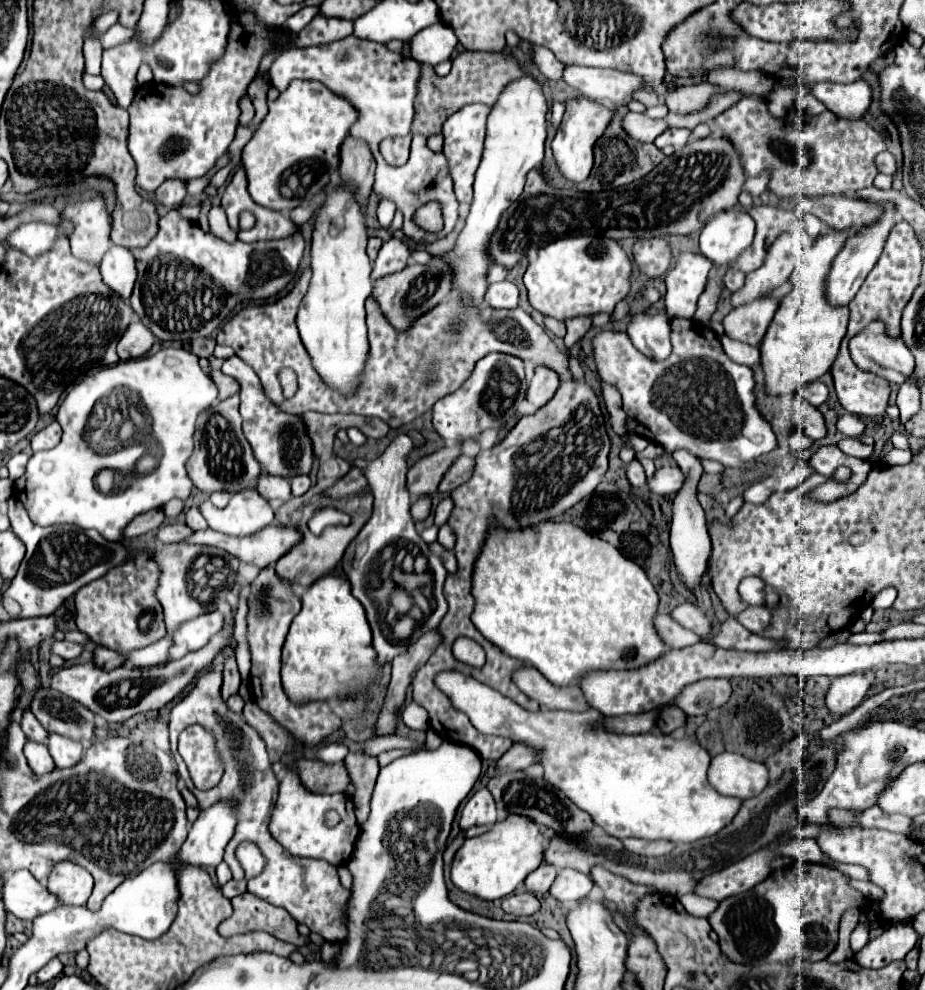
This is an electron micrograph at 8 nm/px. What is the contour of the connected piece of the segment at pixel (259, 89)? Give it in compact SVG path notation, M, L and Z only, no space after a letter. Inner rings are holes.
M258 74L258 76L252 80L252 84L248 86L248 96L250 96L250 100L252 100L254 108L256 108L256 116L254 116L252 124L250 124L250 130L252 130L252 132L256 130L256 126L260 124L260 120L262 120L262 118L266 116L266 112L268 112L268 108L266 108L266 92L268 92L268 88L270 88L270 80L268 80L264 74Z

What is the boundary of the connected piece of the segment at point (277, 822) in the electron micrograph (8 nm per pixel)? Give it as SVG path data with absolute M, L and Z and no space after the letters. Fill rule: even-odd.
M294 750L292 752L292 760L288 762L288 770L284 780L280 782L280 794L276 800L276 806L272 810L272 820L270 820L270 836L274 836L274 840L278 840L280 846L284 846L292 856L300 856L300 858L324 858L330 864L336 866L344 866L354 850L354 842L360 834L358 830L358 822L354 816L354 804L352 798L346 794L314 794L310 790L306 790L298 778L298 774L294 772L294 768L290 764L294 764L296 760L302 758L302 752ZM328 810L336 810L342 818L342 822L336 828L328 828L324 824L324 814Z

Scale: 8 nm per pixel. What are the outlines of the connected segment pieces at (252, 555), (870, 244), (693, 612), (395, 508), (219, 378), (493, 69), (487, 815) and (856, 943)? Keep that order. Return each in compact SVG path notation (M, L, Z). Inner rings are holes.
M272 522L268 528L262 528L258 530L256 534L250 534L250 536L228 536L228 534L222 534L222 532L216 532L216 530L200 530L200 532L194 532L186 542L192 542L192 544L206 544L206 546L216 546L232 556L236 556L238 560L242 562L250 562L250 564L256 564L260 568L266 568L270 566L272 562L278 562L290 548L294 548L298 542L302 540L302 534L296 526L284 526L284 524L278 524L278 522Z
M884 204L884 206L886 206L886 216L882 220L878 220L878 224L874 224L874 228L866 228L866 232L862 232L862 236L852 236L850 240L846 240L844 248L832 260L830 272L828 272L826 282L824 282L824 294L826 294L826 300L828 300L830 306L846 306L846 304L850 304L850 300L856 296L856 292L864 284L866 276L874 268L878 256L882 254L884 240L886 240L890 228L894 224L894 220L892 220L894 208L888 206L888 204Z
M684 602L684 604L678 604L678 606L670 612L670 616L672 616L680 626L684 626L684 628L696 632L696 634L702 636L702 638L708 638L708 636L712 634L712 624L708 622L708 616L706 616L706 612L704 612L700 606L694 606L694 604Z
M400 434L400 436L388 446L388 450L386 450L380 458L376 458L376 460L372 460L372 462L366 462L366 460L362 460L362 458L356 458L356 460L352 462L356 468L360 468L360 470L364 472L366 480L370 480L370 490L372 490L372 494L374 494L374 510L372 510L370 520L364 524L364 528L358 532L358 536L350 542L350 546L348 546L348 550L346 550L346 556L344 556L344 560L342 560L342 566L344 566L344 572L346 572L348 580L350 580L350 584L352 584L352 596L354 596L354 598L364 606L364 610L366 610L366 616L368 616L368 622L370 622L370 628L372 628L372 634L374 634L374 642L372 642L372 644L374 644L374 648L376 648L376 652L378 652L378 662L380 662L382 666L384 666L386 662L390 662L394 656L406 652L406 646L408 646L412 640L416 640L424 630L430 630L430 628L438 626L438 622L440 622L442 616L446 614L446 600L442 598L442 602L438 600L436 610L424 620L424 626L422 626L422 624L416 626L414 634L412 634L406 642L396 642L396 644L392 644L388 638L384 638L384 634L382 634L382 630L380 630L380 622L378 622L376 608L374 608L372 600L368 598L368 590L366 590L368 572L370 572L370 568L372 568L372 558L376 558L386 544L390 544L392 540L398 540L398 538L420 538L420 536L416 534L416 530L414 530L414 520L412 520L412 516L410 516L410 494L408 494L408 490L406 490L406 472L408 472L406 456L410 454L410 450L412 450L412 440L410 440L406 434Z
M212 370L212 380L216 382L216 386L218 386L218 390L220 390L220 398L222 398L222 400L224 400L224 398L234 396L234 394L240 390L240 384L238 384L234 378L230 378L230 376L222 374L220 370Z
M464 50L452 60L452 70L448 76L436 76L434 68L430 64L420 64L420 78L418 78L418 94L414 100L414 122L412 122L412 132L422 134L422 136L434 136L442 132L442 124L458 112L466 104L486 104L492 106L500 90L506 82L512 82L520 78L520 66L518 60L512 54L504 52L474 52L474 50Z
M486 788L478 790L462 808L462 818L460 818L460 828L472 828L480 824L494 824L496 822L496 806L494 798Z
M858 924L850 936L850 946L854 952L858 952L866 942L868 942L868 932L870 932L870 926L866 924Z

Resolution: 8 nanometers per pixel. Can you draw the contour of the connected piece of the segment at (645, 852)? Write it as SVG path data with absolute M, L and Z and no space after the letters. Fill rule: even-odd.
M626 838L622 840L628 852L636 852L640 856L664 856L674 848L674 842L668 840L642 840L642 838Z

